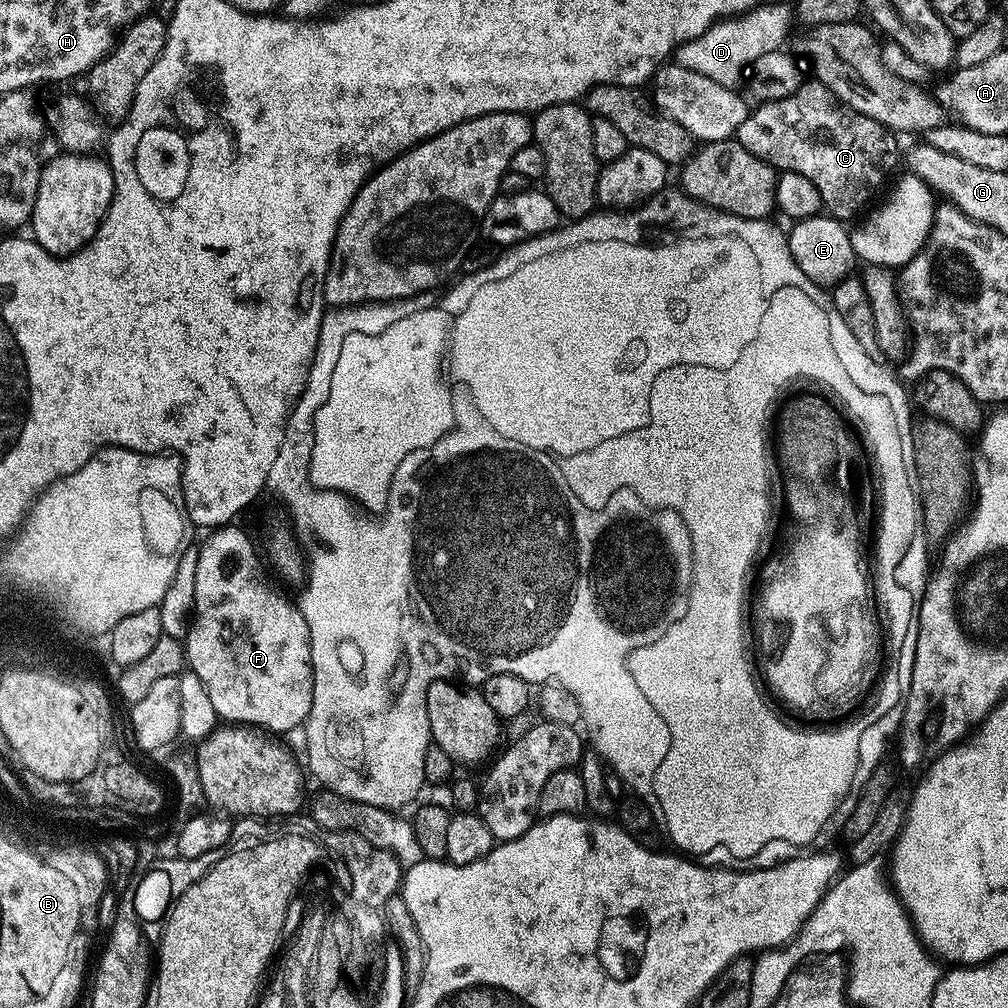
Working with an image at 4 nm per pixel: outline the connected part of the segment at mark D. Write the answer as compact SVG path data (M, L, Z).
M761 3L749 12L739 13L735 18L725 18L705 30L696 40L686 40L674 52L675 63L686 66L698 74L706 74L714 82L727 88L739 85L740 75L751 69L756 58L785 47L784 39L794 24L794 12L784 4Z

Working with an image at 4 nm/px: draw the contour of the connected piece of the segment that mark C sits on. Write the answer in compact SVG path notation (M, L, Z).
M804 82L788 97L774 101L763 101L748 113L746 122L738 126L734 140L742 145L750 154L766 161L771 168L783 172L802 174L812 181L821 194L821 202L827 215L835 216L841 222L848 222L851 216L865 211L864 203L876 192L876 187L888 176L888 171L896 164L895 135L884 128L874 118L866 118L866 114L855 112L819 82Z

